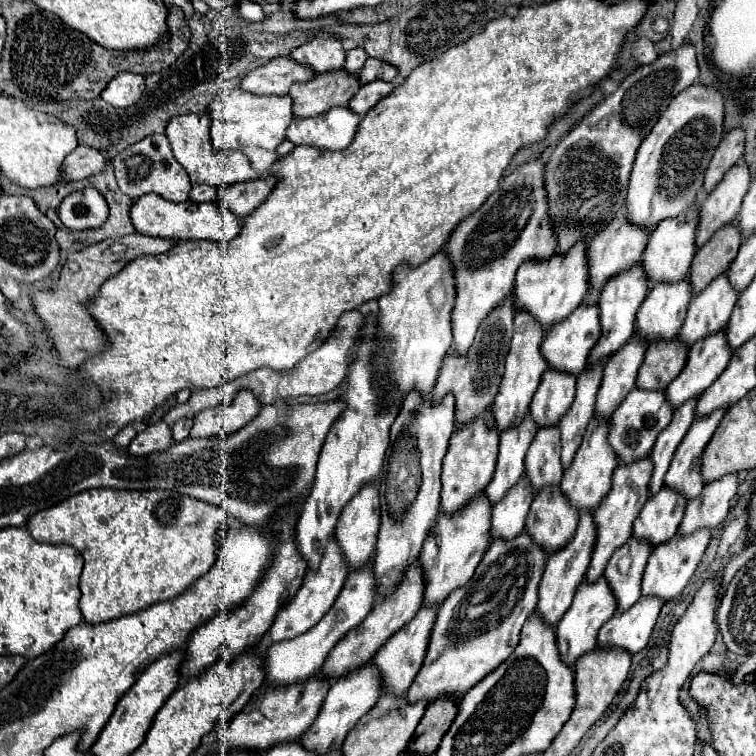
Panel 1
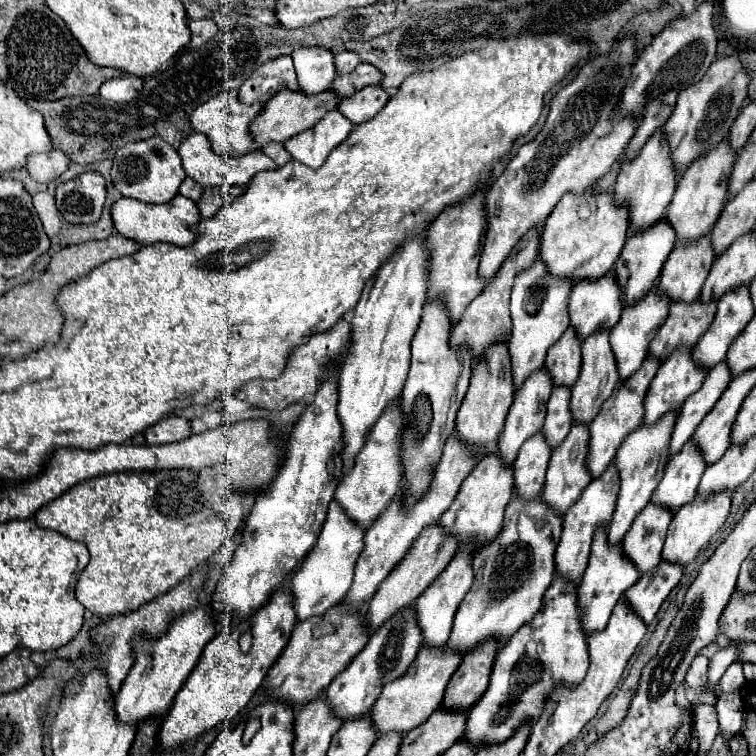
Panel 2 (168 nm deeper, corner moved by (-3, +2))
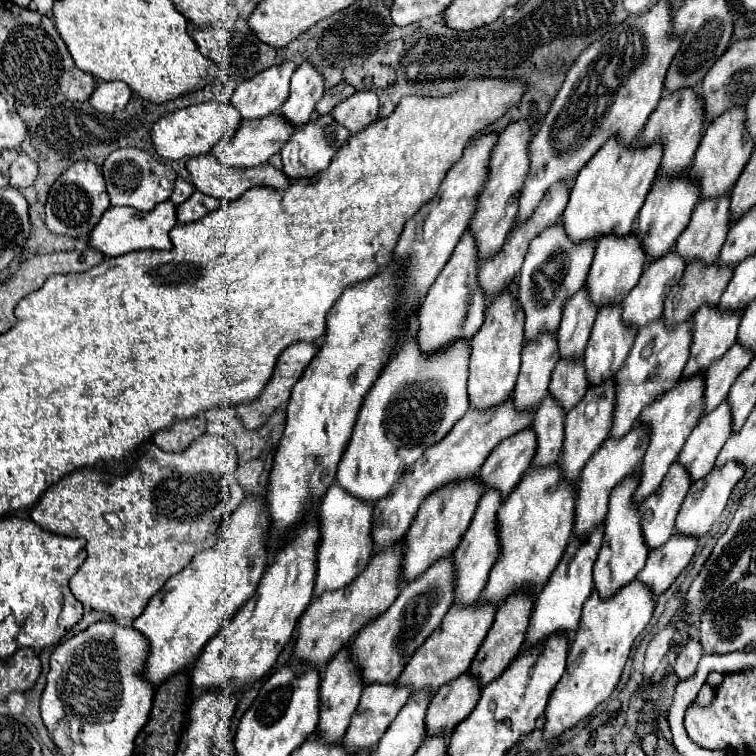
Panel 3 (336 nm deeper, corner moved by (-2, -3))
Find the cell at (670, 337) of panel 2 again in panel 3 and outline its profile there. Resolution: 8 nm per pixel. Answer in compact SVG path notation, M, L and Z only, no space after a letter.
M717 265L705 267L705 271L701 271L701 267L687 267L681 283L677 283L677 287L669 291L669 299L665 299L665 325L675 327L687 321L701 305L715 307L731 275L733 271L717 271Z

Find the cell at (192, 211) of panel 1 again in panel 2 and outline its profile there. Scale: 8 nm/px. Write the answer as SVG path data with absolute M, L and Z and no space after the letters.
M182 194L174 196L168 204L146 204L146 202L142 204L140 200L134 198L120 198L112 206L112 222L114 222L114 230L118 230L120 236L126 236L128 240L138 242L140 246L156 244L156 242L186 246L194 242L194 232L190 230L190 226L200 222L200 212L196 210L196 202L192 202Z

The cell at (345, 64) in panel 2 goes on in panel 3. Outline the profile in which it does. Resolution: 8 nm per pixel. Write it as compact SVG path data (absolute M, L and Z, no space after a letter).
M325 67L321 73L325 75L325 87L333 87L343 81L343 69L339 67Z

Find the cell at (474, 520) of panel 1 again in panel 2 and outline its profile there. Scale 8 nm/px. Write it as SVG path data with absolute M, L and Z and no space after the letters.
M490 454L490 458L482 458L482 462L478 462L478 466L466 476L466 480L460 486L460 492L456 494L456 500L442 514L440 524L452 530L458 536L460 544L476 536L478 546L482 546L500 532L504 510L506 504L512 500L512 492L514 492L514 474L510 474L510 466L502 466L502 458L498 458L498 454Z

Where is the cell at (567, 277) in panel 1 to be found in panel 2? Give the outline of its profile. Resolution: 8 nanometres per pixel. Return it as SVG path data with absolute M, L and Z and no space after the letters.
M590 188L582 196L566 194L546 220L540 240L540 258L556 276L598 278L618 260L628 238L628 226L628 208L624 204L616 204L610 192L596 194Z

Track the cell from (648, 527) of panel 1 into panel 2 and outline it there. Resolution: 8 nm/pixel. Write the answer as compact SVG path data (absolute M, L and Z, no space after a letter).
M686 442L686 446L682 446L682 450L668 460L664 478L654 490L652 500L676 512L690 502L690 498L694 498L704 470L706 460L702 450L694 442Z

